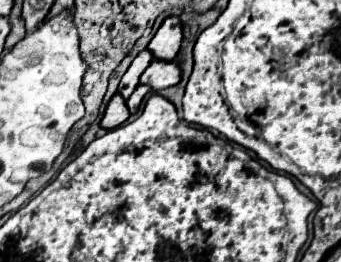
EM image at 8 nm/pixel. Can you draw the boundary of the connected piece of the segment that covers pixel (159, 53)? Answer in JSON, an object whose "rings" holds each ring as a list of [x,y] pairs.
{"rings":[[[170,16],[162,22],[160,30],[156,32],[156,36],[150,40],[148,50],[152,52],[152,56],[156,60],[168,60],[172,62],[180,50],[180,42],[182,42],[182,24],[180,18]]]}

